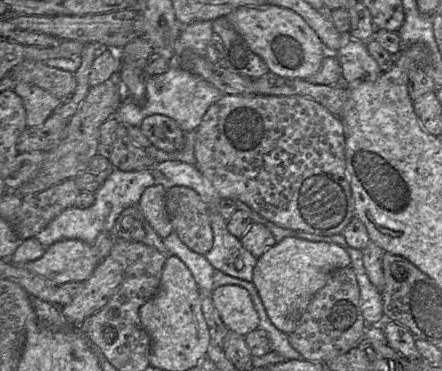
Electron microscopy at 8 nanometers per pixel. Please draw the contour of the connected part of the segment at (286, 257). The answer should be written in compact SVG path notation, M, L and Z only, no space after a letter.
M285 237L258 258L252 282L270 321L288 335L295 330L310 300L325 285L330 273L350 264L346 250L335 243Z

